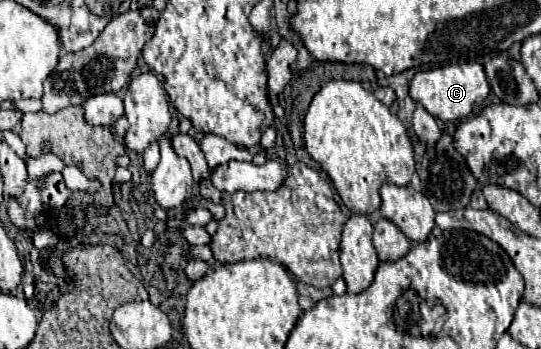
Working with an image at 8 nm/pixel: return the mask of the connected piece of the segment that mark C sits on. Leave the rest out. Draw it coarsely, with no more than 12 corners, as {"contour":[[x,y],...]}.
{"contour":[[483,65],[417,72],[409,96],[431,116],[469,116],[489,94]]}

